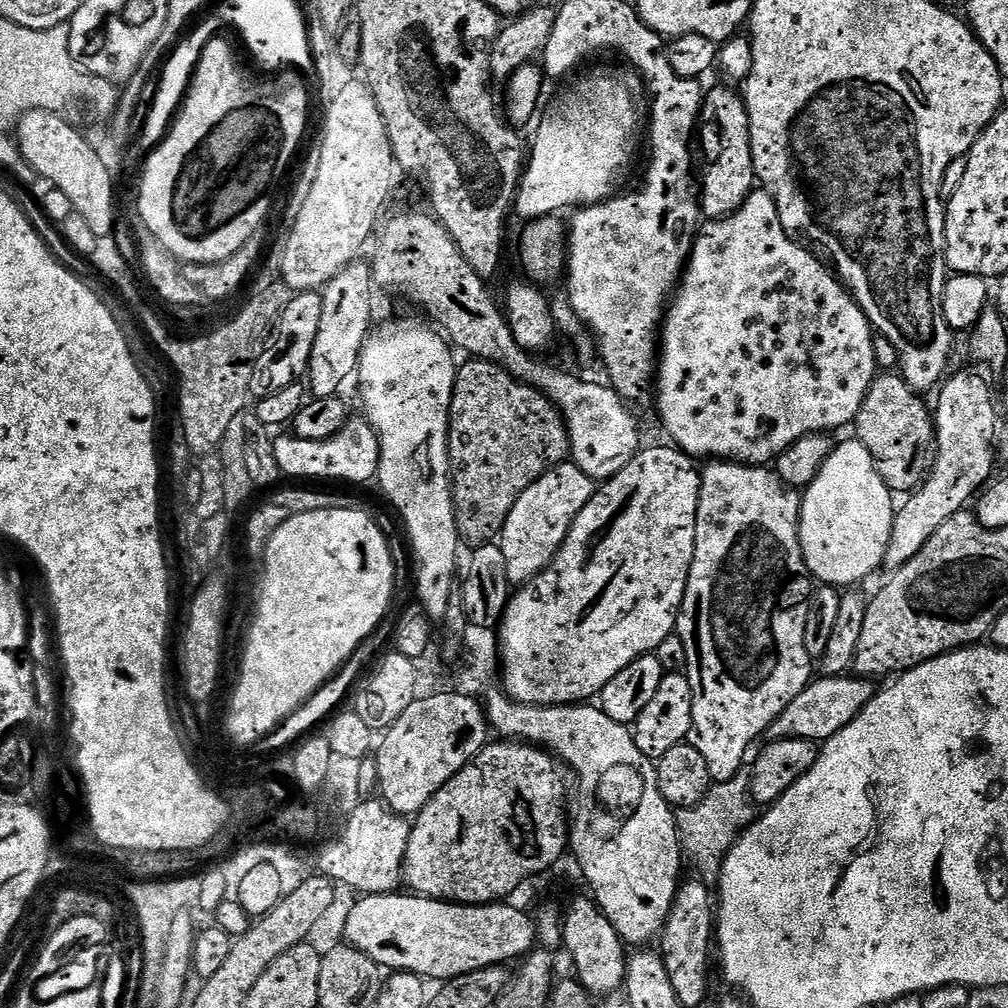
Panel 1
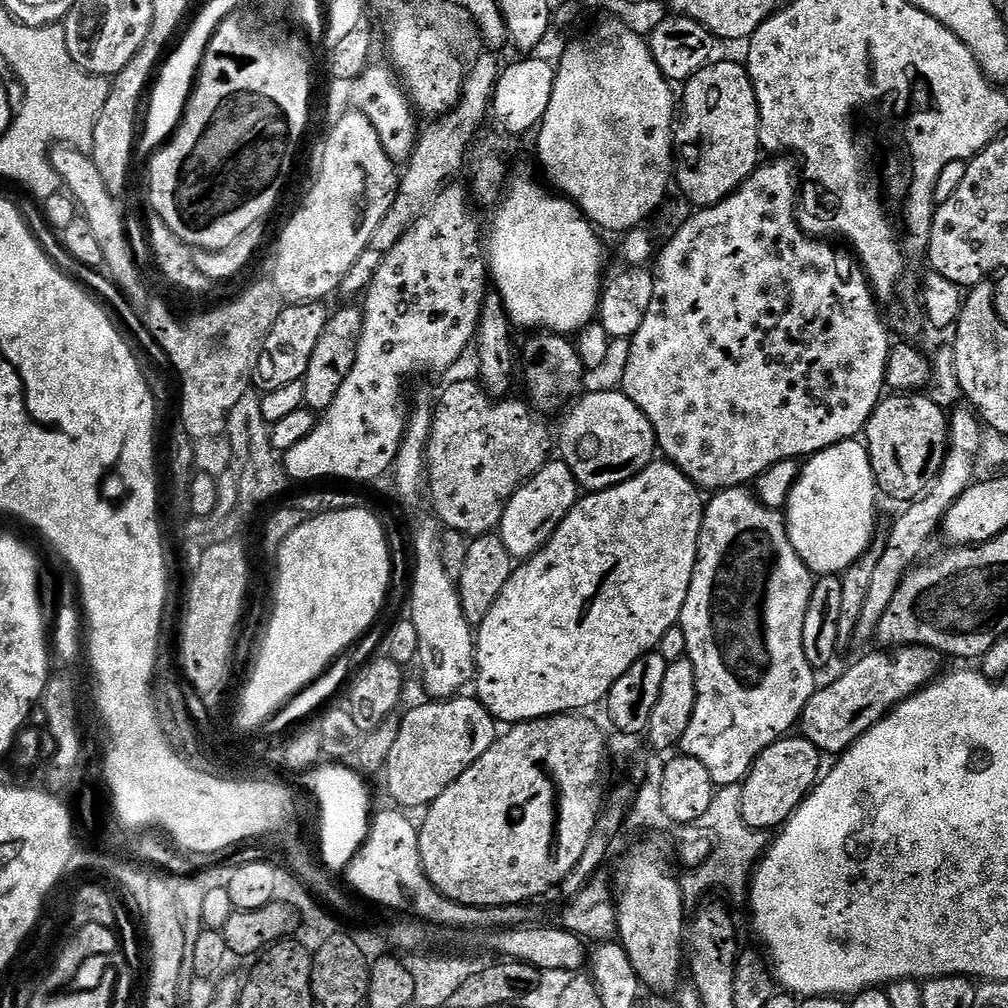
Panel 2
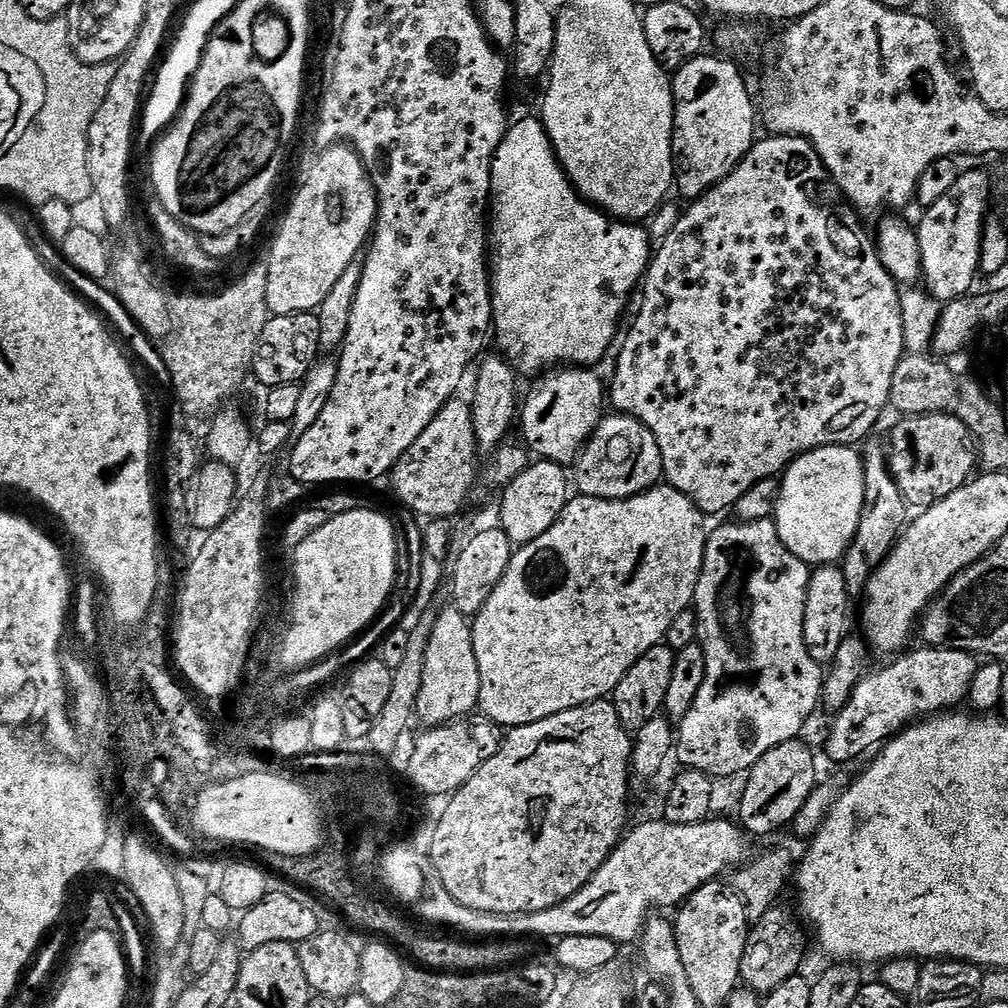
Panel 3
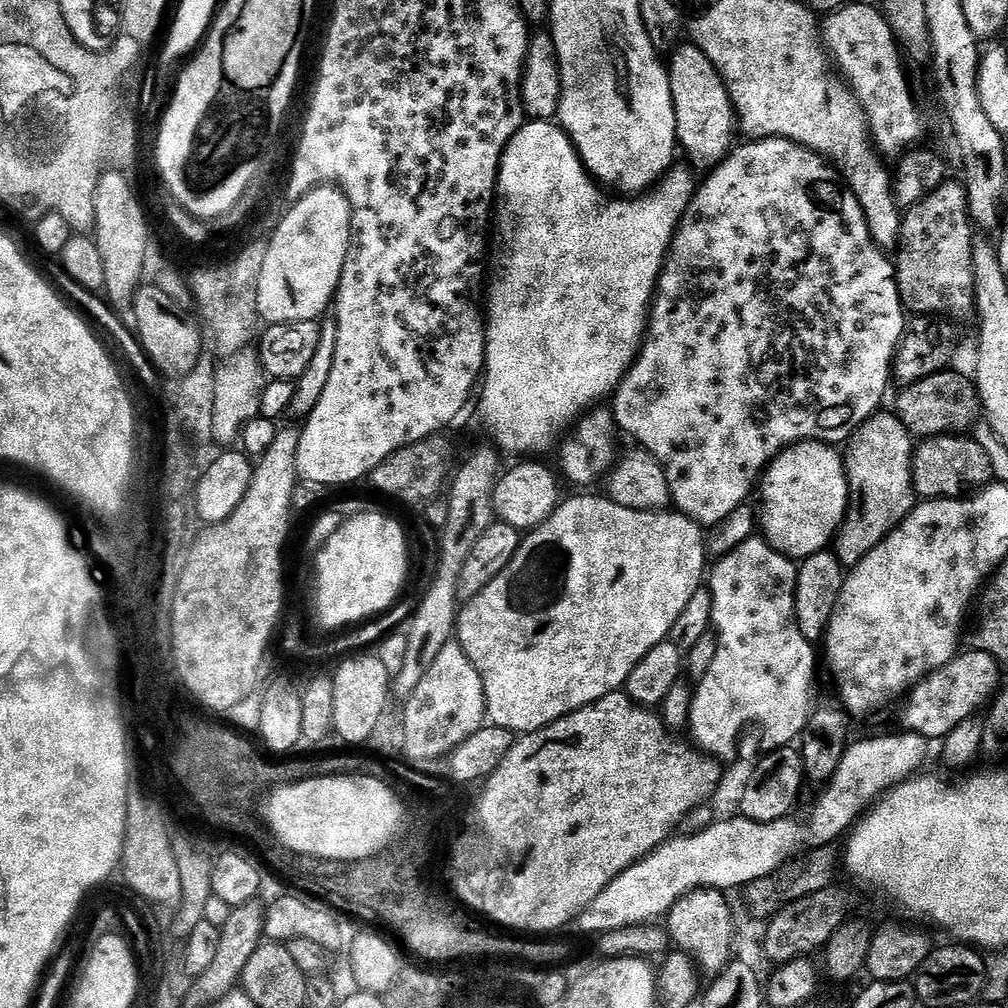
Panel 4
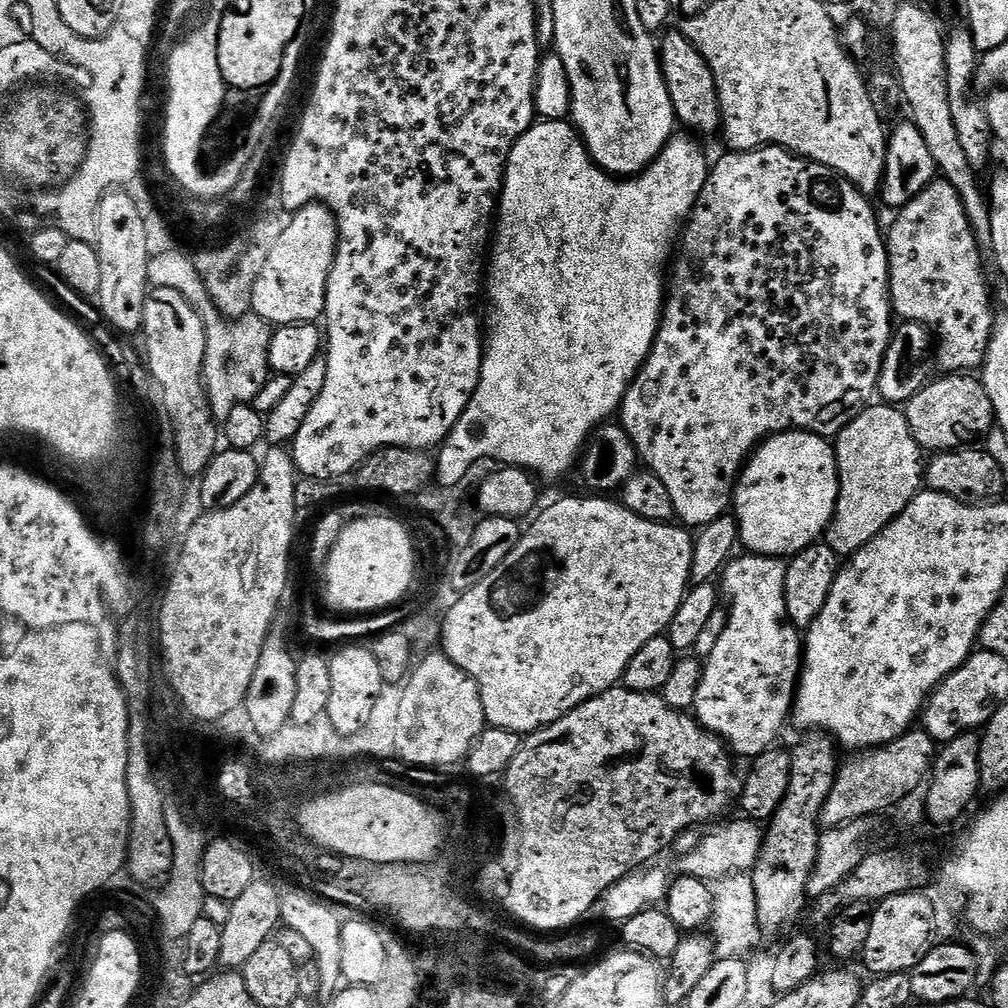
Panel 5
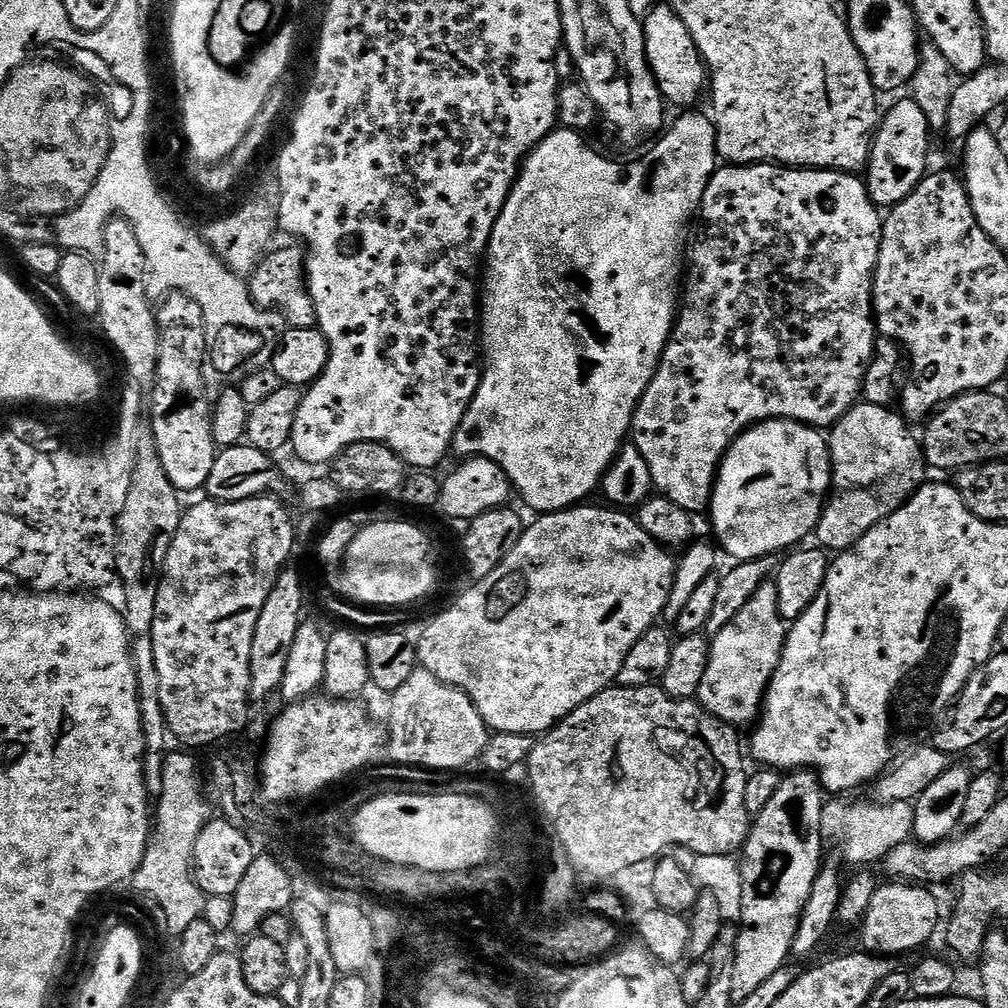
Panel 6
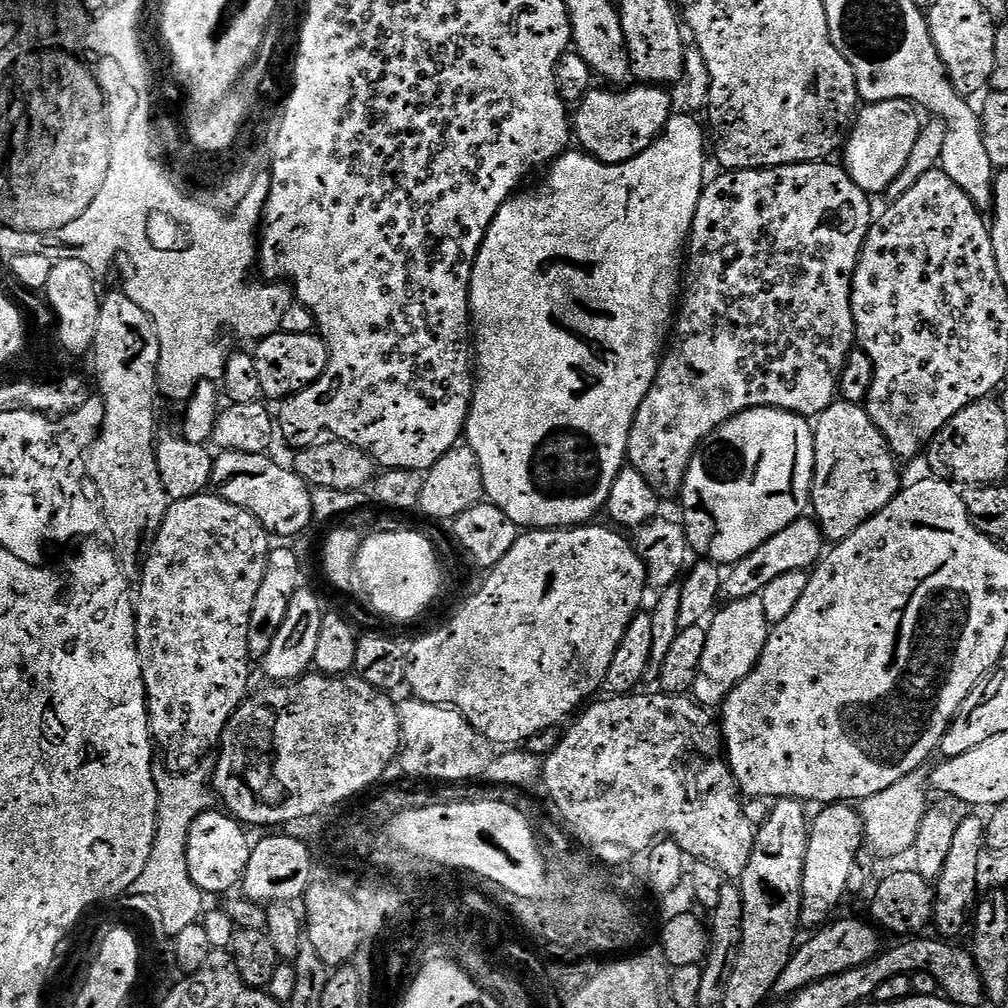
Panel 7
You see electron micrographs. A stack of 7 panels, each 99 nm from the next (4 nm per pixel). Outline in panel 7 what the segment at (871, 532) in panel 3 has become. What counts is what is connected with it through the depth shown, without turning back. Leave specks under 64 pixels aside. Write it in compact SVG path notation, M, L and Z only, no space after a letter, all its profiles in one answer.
M838 398L815 417L812 437L814 478L810 508L813 513L816 511L814 516L825 541L839 542L850 538L858 526L881 512L900 493L901 465L864 404Z

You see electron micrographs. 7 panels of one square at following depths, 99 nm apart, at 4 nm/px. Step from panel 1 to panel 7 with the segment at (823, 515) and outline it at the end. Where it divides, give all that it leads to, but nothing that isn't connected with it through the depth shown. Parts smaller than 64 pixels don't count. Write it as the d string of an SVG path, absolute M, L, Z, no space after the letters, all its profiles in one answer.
M751 408L730 418L700 445L692 456L682 489L682 523L697 557L715 560L721 566L736 564L809 511L814 478L812 429L813 425L805 417L794 412Z

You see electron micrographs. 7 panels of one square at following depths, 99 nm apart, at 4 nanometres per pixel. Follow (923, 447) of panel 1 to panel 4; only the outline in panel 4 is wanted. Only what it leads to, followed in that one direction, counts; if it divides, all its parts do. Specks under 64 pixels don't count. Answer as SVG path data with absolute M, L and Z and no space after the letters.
M964 434L929 436L921 439L912 453L912 485L921 501L963 497L969 490L983 488L993 476L991 458L986 450Z

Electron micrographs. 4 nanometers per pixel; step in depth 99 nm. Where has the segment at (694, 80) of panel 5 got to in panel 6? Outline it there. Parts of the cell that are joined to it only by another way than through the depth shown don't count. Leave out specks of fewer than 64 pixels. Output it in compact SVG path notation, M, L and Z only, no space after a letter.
M668 2L657 3L655 8L645 17L644 45L648 54L648 65L660 83L660 90L669 105L677 104L680 110L688 110L700 95L705 95L710 73L704 63L694 38L690 38L690 30L686 30L686 22L672 9Z

